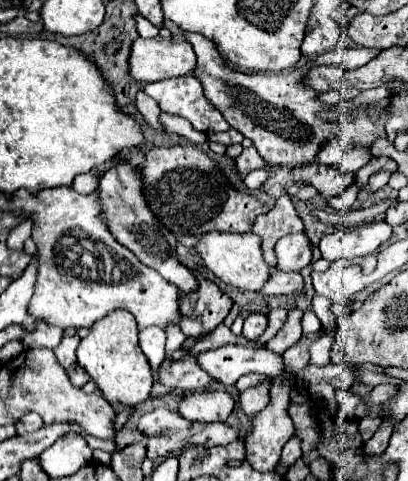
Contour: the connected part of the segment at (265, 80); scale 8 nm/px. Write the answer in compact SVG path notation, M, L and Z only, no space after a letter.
M184 34L184 38L194 46L194 52L198 56L198 64L194 70L194 76L202 82L206 98L222 112L224 120L244 134L244 138L250 138L262 158L266 158L270 164L284 164L284 166L300 166L302 162L314 162L316 150L320 150L322 142L338 136L340 132L348 132L352 142L356 144L368 144L376 138L386 136L384 122L388 118L388 112L380 116L380 120L372 122L362 112L356 120L348 120L346 116L336 118L334 122L326 122L316 118L316 114L328 104L320 102L316 92L304 90L300 86L300 74L308 66L316 64L338 64L344 66L344 70L354 70L368 64L372 58L378 56L376 48L336 48L326 52L324 56L318 56L316 60L308 62L300 70L292 72L278 72L278 74L242 74L238 70L232 70L224 64L220 54L216 52L216 46L212 46L206 38L200 38L200 34Z

